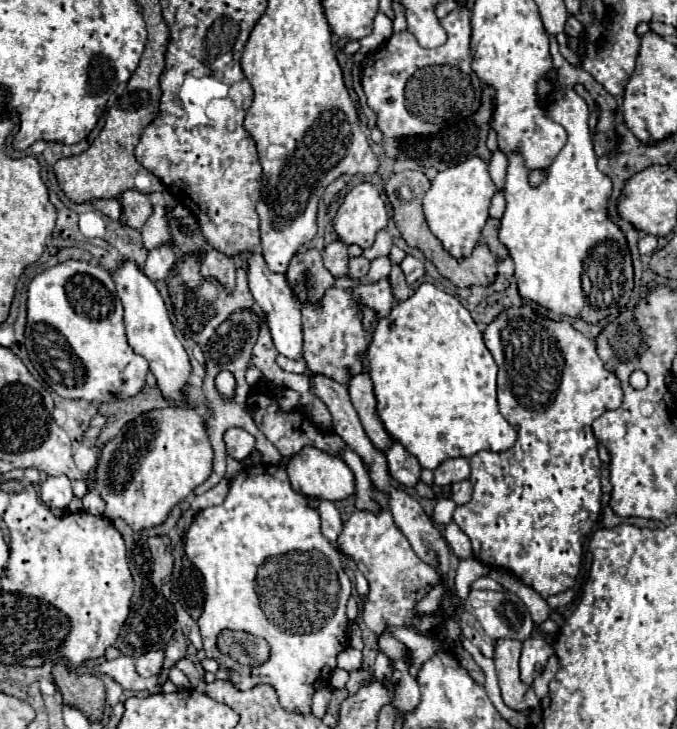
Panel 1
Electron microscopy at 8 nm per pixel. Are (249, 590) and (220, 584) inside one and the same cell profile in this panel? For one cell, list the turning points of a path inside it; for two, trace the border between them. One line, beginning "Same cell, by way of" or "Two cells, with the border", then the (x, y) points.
Same cell, by way of (234, 585)

